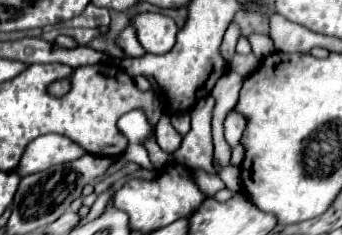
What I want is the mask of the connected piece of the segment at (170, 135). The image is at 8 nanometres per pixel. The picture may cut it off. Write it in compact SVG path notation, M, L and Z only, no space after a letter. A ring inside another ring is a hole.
M163 116L163 118L159 120L159 124L157 124L157 136L159 136L159 146L161 146L167 154L173 154L175 150L179 150L181 140L183 140L181 134L175 132L175 128L171 126L171 122L169 122L167 116Z

